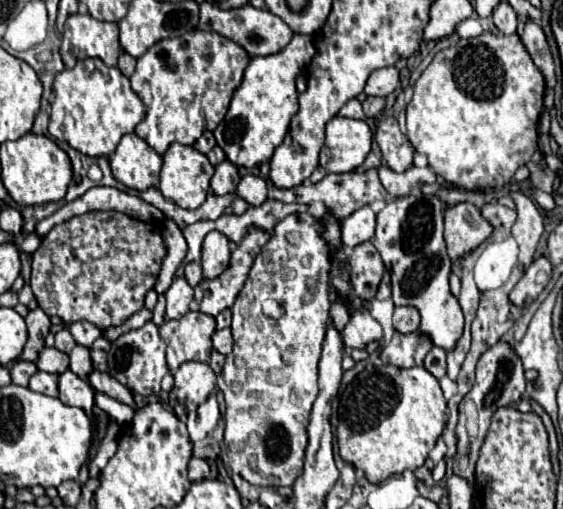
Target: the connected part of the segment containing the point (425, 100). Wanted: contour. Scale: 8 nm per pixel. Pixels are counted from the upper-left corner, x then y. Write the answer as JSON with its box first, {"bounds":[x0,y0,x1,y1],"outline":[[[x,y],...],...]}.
{"bounds":[407,34,545,190],"outline":[[[481,34],[479,38],[471,38],[471,40],[459,40],[455,46],[445,48],[441,52],[435,54],[433,62],[429,64],[429,68],[421,74],[421,78],[415,84],[415,94],[413,100],[407,104],[407,136],[413,144],[413,148],[421,154],[427,156],[429,160],[429,168],[443,176],[449,184],[461,188],[461,190],[485,190],[485,188],[499,188],[511,182],[515,170],[523,164],[527,164],[537,148],[537,140],[539,140],[539,132],[537,132],[537,122],[541,116],[541,108],[543,108],[543,90],[545,90],[545,80],[541,70],[533,64],[531,56],[527,54],[525,46],[521,44],[519,36],[493,36],[493,34]]]}

